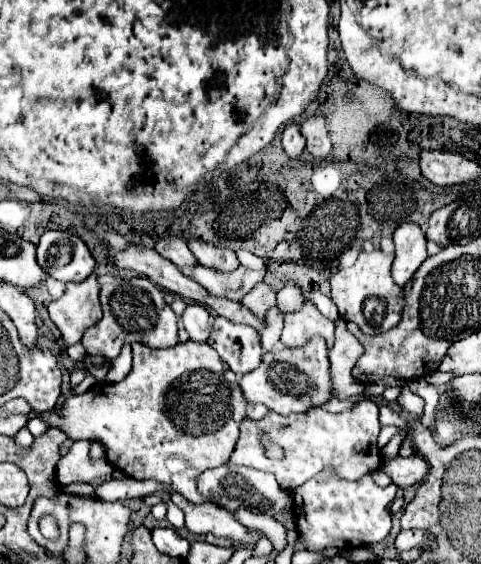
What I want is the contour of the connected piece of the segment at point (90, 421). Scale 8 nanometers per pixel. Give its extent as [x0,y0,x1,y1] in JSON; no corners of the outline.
[42,340,248,504]

